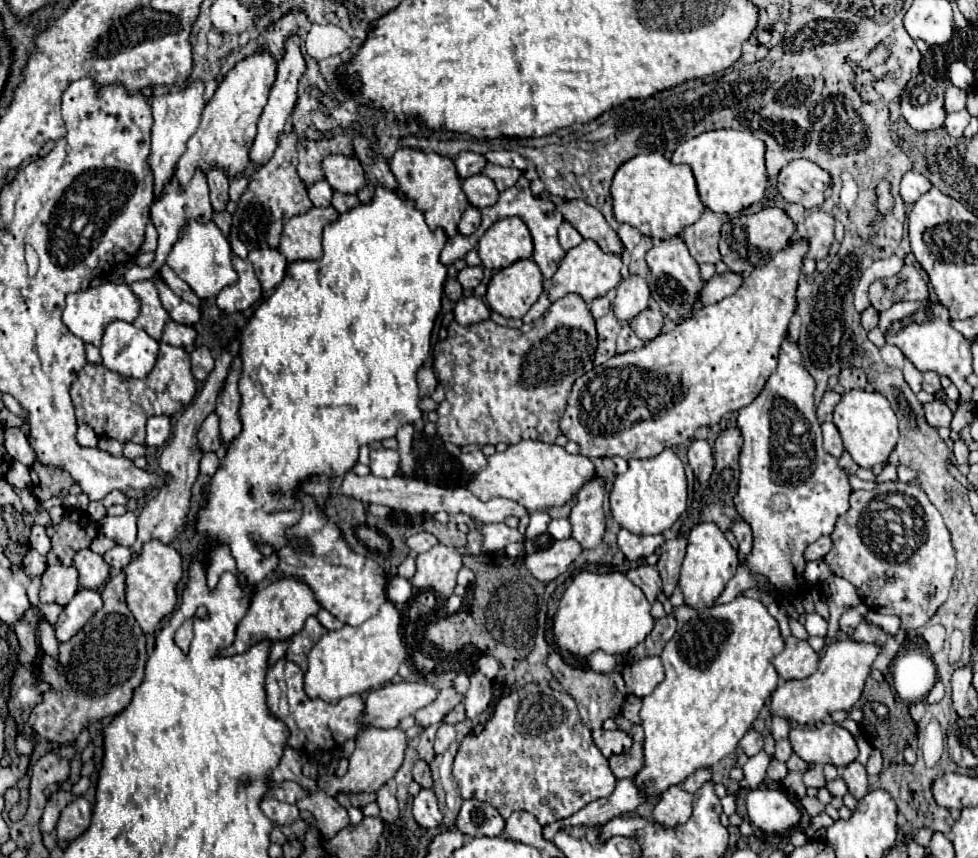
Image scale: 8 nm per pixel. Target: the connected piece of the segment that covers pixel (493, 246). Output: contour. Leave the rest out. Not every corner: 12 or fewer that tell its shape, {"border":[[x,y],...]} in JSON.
{"border":[[512,216],[492,224],[478,242],[488,270],[532,258],[526,224]]}

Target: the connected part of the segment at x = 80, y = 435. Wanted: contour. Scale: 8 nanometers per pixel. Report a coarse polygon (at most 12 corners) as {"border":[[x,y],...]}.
{"border":[[88,424],[76,432],[78,444],[84,448],[96,448],[98,436]]}

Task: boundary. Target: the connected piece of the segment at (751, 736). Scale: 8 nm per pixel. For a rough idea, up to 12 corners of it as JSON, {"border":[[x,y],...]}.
{"border":[[748,730],[740,740],[748,756],[758,754],[764,746],[764,736]]}

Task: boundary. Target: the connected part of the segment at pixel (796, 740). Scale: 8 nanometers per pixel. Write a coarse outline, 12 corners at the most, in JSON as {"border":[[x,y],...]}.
{"border":[[840,724],[792,728],[808,764],[850,764],[854,736]]}

